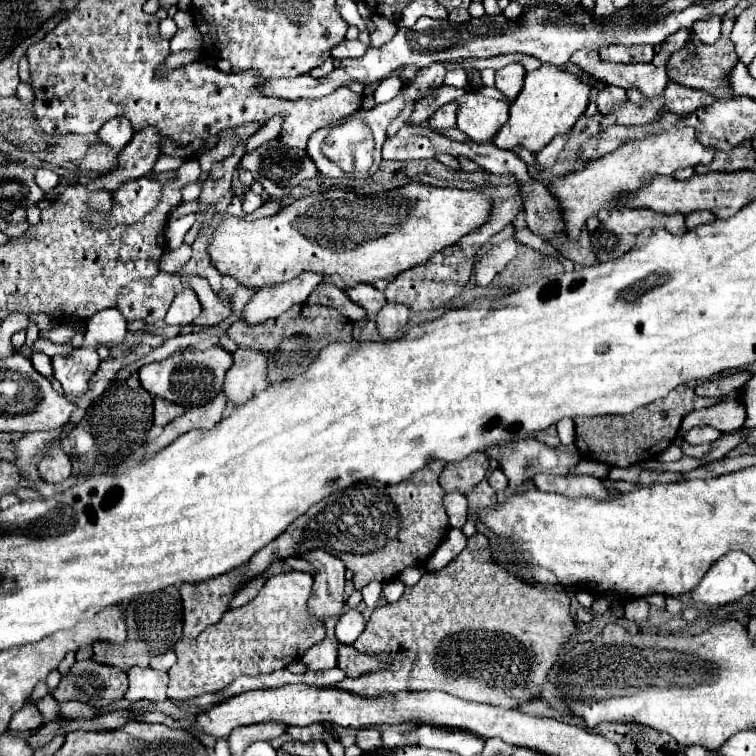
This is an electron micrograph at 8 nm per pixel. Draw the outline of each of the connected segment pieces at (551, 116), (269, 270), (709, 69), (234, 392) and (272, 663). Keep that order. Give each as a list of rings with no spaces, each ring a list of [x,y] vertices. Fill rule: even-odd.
[[[542,64],[538,70],[528,72],[524,78],[524,88],[518,98],[510,104],[510,120],[498,136],[494,136],[494,144],[504,150],[514,150],[518,146],[540,152],[554,136],[570,132],[576,120],[584,114],[590,102],[590,86],[580,82],[574,74],[564,72],[552,64]]]
[[[410,182],[402,188],[378,194],[354,194],[344,190],[312,192],[274,216],[260,220],[226,218],[214,232],[210,242],[212,264],[220,274],[234,276],[246,288],[278,286],[296,278],[302,272],[318,272],[324,278],[340,276],[346,284],[368,284],[372,280],[390,280],[412,268],[424,264],[434,252],[456,244],[462,236],[478,230],[490,216],[492,202],[482,192],[466,192],[458,188],[434,188]]]
[[[692,34],[692,40],[694,40],[694,46],[696,46],[696,56],[688,54],[684,48],[674,52],[670,62],[668,62],[668,66],[666,66],[670,80],[678,82],[682,86],[690,86],[690,88],[702,88],[702,90],[710,92],[712,96],[716,96],[718,100],[732,98],[732,92],[726,86],[726,78],[728,78],[730,68],[734,68],[734,64],[738,62],[738,56],[734,52],[734,44],[730,42],[730,38],[728,36],[720,36],[720,40],[710,44],[710,46],[700,44],[700,40],[696,40],[694,34]]]
[[[236,350],[234,366],[226,374],[224,394],[232,406],[242,406],[254,394],[268,386],[266,378],[266,356],[252,350]]]
[[[284,572],[272,576],[254,600],[236,610],[228,610],[218,624],[208,626],[196,640],[178,640],[178,662],[168,670],[168,698],[196,698],[222,690],[238,676],[270,674],[298,660],[326,636],[324,625],[308,616],[311,593],[312,574],[308,572]]]

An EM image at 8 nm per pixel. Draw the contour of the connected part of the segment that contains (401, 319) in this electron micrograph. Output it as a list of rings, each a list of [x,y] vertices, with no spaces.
[[[386,304],[376,316],[380,340],[396,340],[400,336],[398,332],[406,328],[408,318],[410,318],[410,308],[398,304]]]

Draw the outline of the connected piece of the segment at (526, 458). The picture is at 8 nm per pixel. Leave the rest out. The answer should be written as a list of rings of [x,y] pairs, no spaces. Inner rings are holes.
[[[526,438],[504,448],[488,448],[486,454],[496,458],[502,466],[502,472],[508,476],[508,492],[518,492],[518,486],[526,480],[532,480],[534,474],[568,474],[568,468],[578,464],[578,456],[548,448],[546,444]]]

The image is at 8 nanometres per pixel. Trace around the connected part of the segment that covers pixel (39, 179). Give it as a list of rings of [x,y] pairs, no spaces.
[[[38,168],[38,170],[36,170],[36,184],[38,184],[44,192],[50,192],[50,190],[58,184],[58,176],[56,176],[52,170]]]

